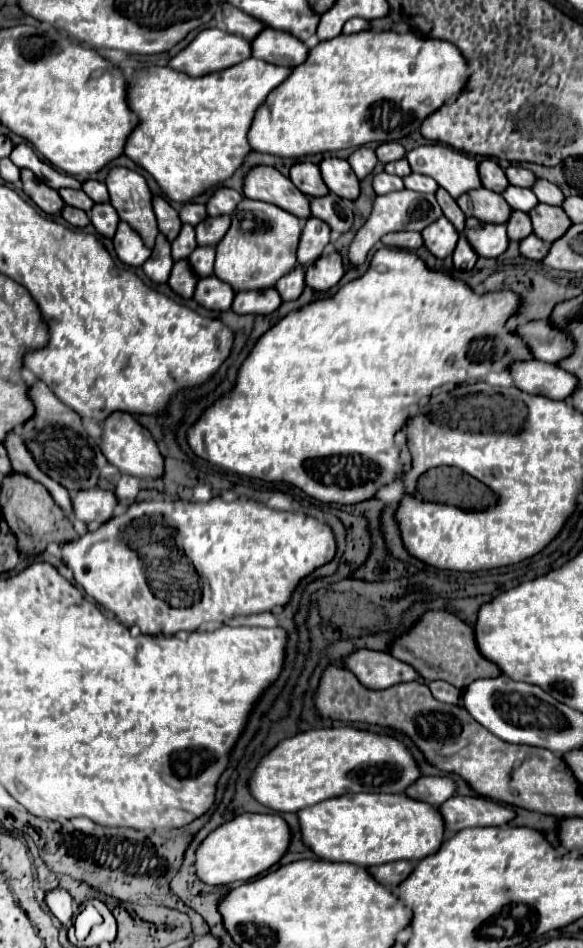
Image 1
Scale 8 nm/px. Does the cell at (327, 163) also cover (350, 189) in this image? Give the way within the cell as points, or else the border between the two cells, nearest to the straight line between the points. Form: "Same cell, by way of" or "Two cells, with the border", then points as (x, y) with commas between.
Same cell, by way of (334, 180), (351, 185)

